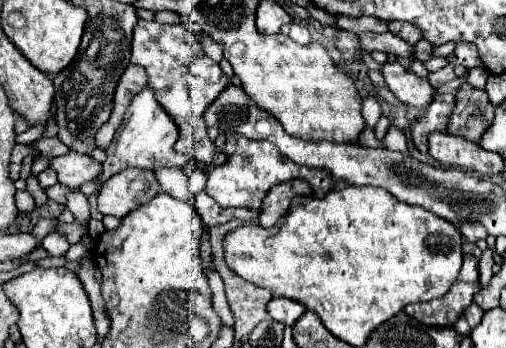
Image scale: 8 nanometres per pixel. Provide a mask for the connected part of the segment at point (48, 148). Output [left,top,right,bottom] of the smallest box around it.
[34,136,72,156]

